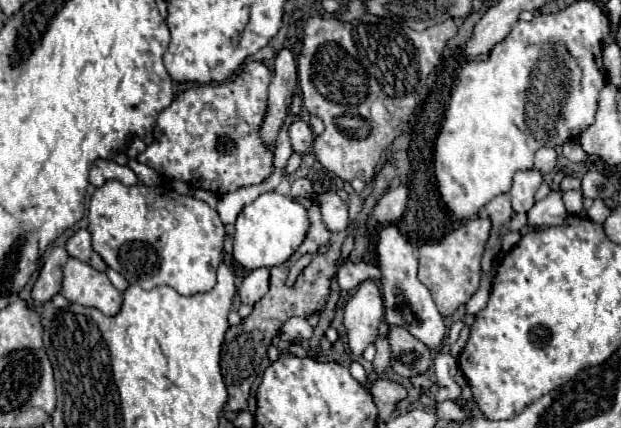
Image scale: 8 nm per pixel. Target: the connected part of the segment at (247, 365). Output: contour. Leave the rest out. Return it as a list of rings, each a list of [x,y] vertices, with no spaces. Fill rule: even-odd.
[[[295,198],[295,200],[301,206],[305,206],[309,222],[311,222],[309,232],[307,232],[303,244],[293,252],[293,256],[287,262],[283,262],[279,266],[273,266],[269,270],[269,274],[271,274],[271,288],[269,288],[269,292],[253,306],[253,312],[239,326],[229,328],[227,334],[225,334],[225,344],[223,344],[223,352],[221,352],[221,372],[223,372],[223,380],[225,380],[225,386],[227,386],[227,392],[229,392],[227,410],[231,410],[231,412],[243,412],[247,408],[247,398],[249,398],[249,392],[251,392],[251,384],[257,378],[259,364],[265,358],[265,350],[271,344],[271,338],[277,336],[277,330],[281,328],[281,324],[287,318],[291,318],[291,316],[321,314],[321,310],[325,308],[325,304],[329,300],[331,280],[337,276],[337,270],[339,270],[339,266],[343,262],[341,244],[345,240],[345,234],[343,232],[341,234],[333,234],[333,232],[329,232],[325,228],[317,202],[313,202],[309,198]],[[325,244],[329,244],[329,248],[327,248],[325,254],[321,254],[319,248],[325,246]],[[303,254],[317,254],[317,256],[313,256],[309,266],[299,274],[295,286],[287,288],[287,284],[285,284],[287,270]]]

